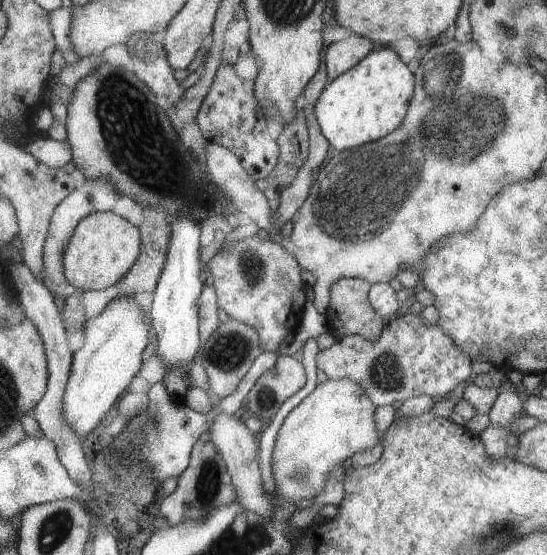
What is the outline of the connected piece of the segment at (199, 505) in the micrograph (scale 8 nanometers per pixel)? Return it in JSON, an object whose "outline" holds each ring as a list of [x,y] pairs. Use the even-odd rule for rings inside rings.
{"outline":[[[199,438],[192,448],[188,465],[179,475],[176,489],[166,497],[158,498],[154,510],[164,519],[166,527],[172,528],[182,522],[202,522],[222,504],[236,501],[236,489],[229,476],[228,466],[221,453],[210,440],[202,443]]]}

